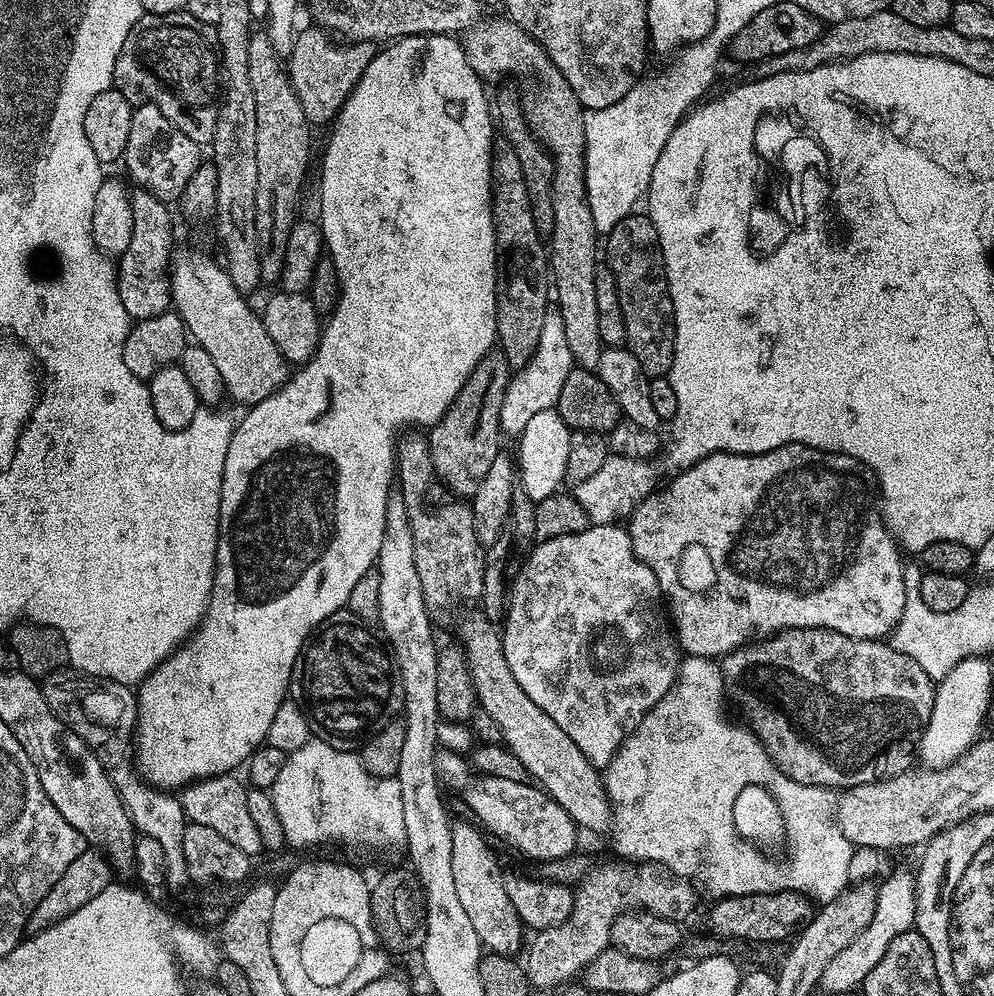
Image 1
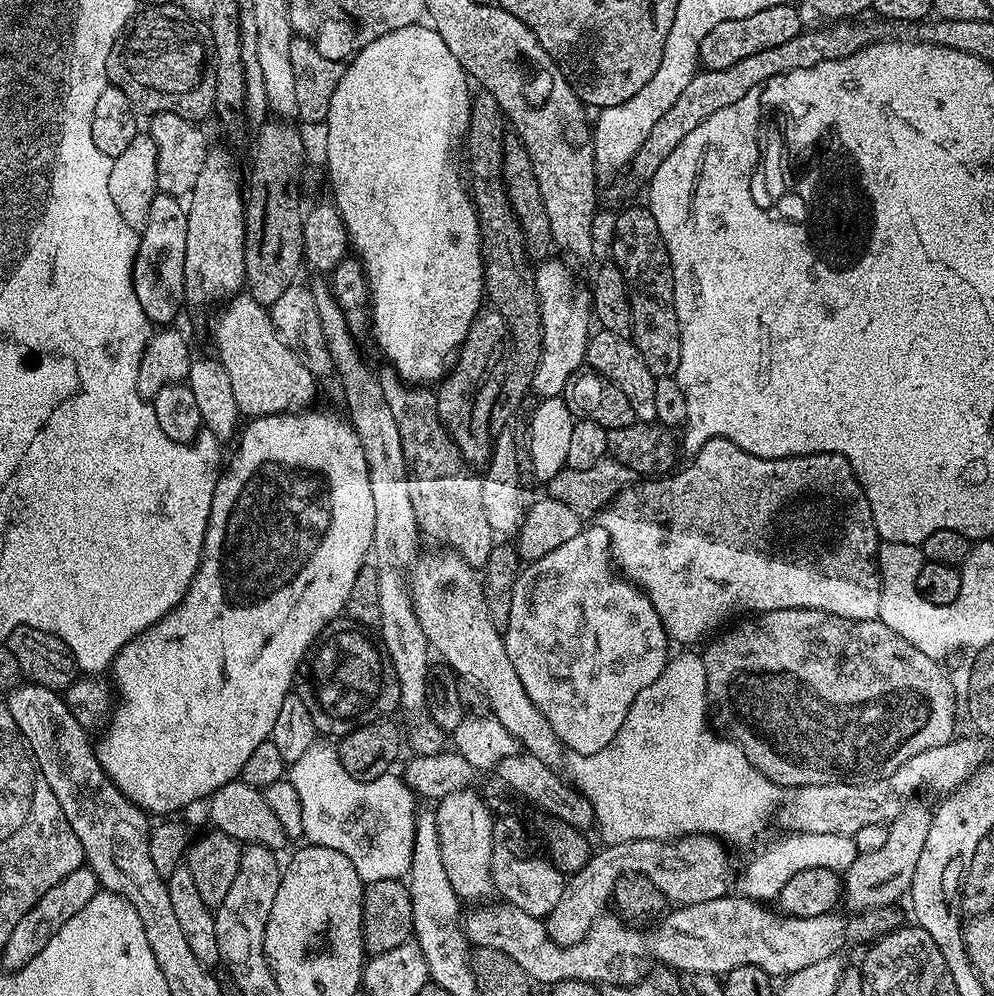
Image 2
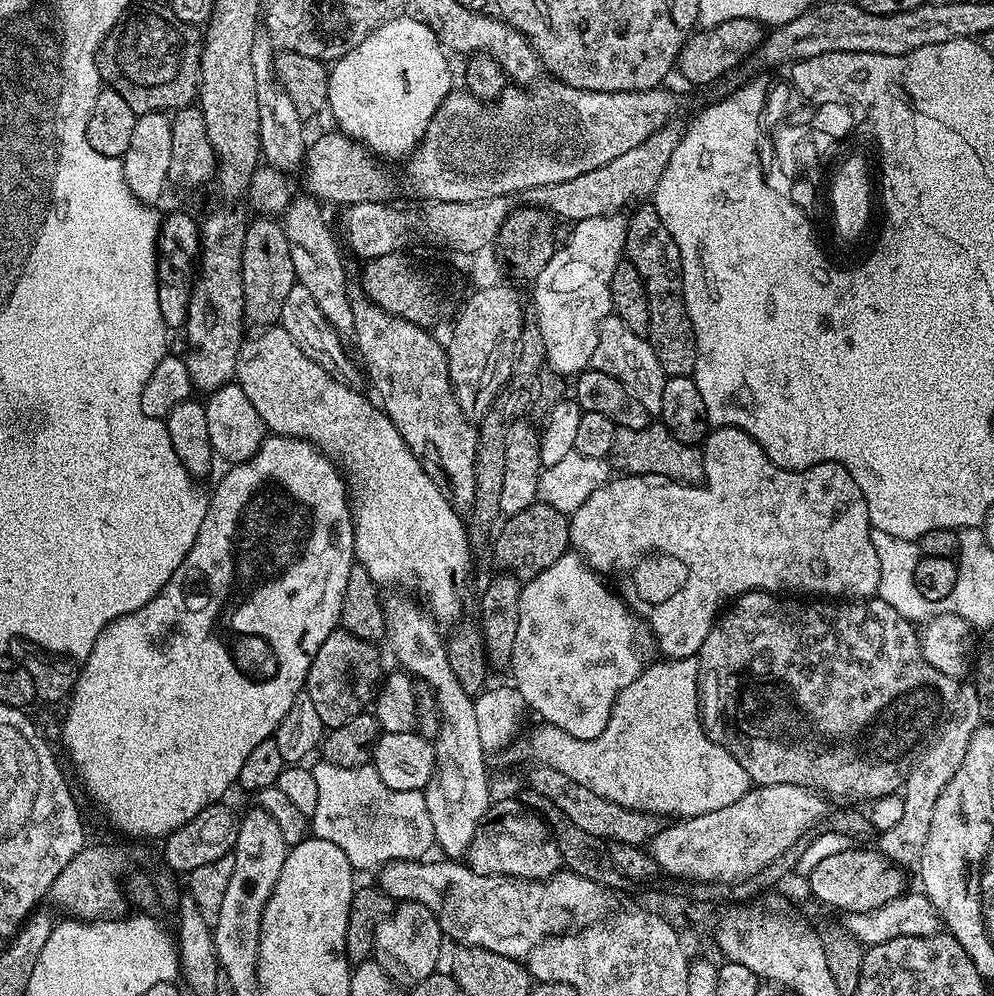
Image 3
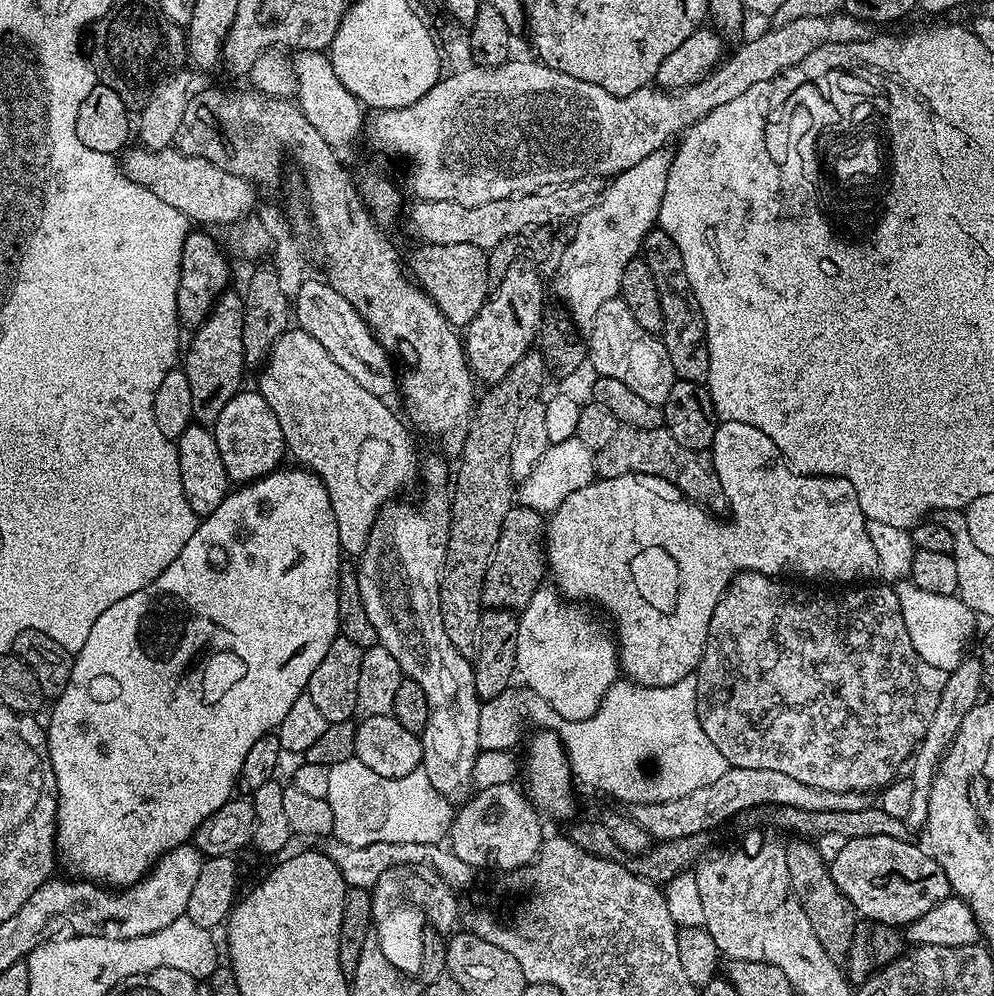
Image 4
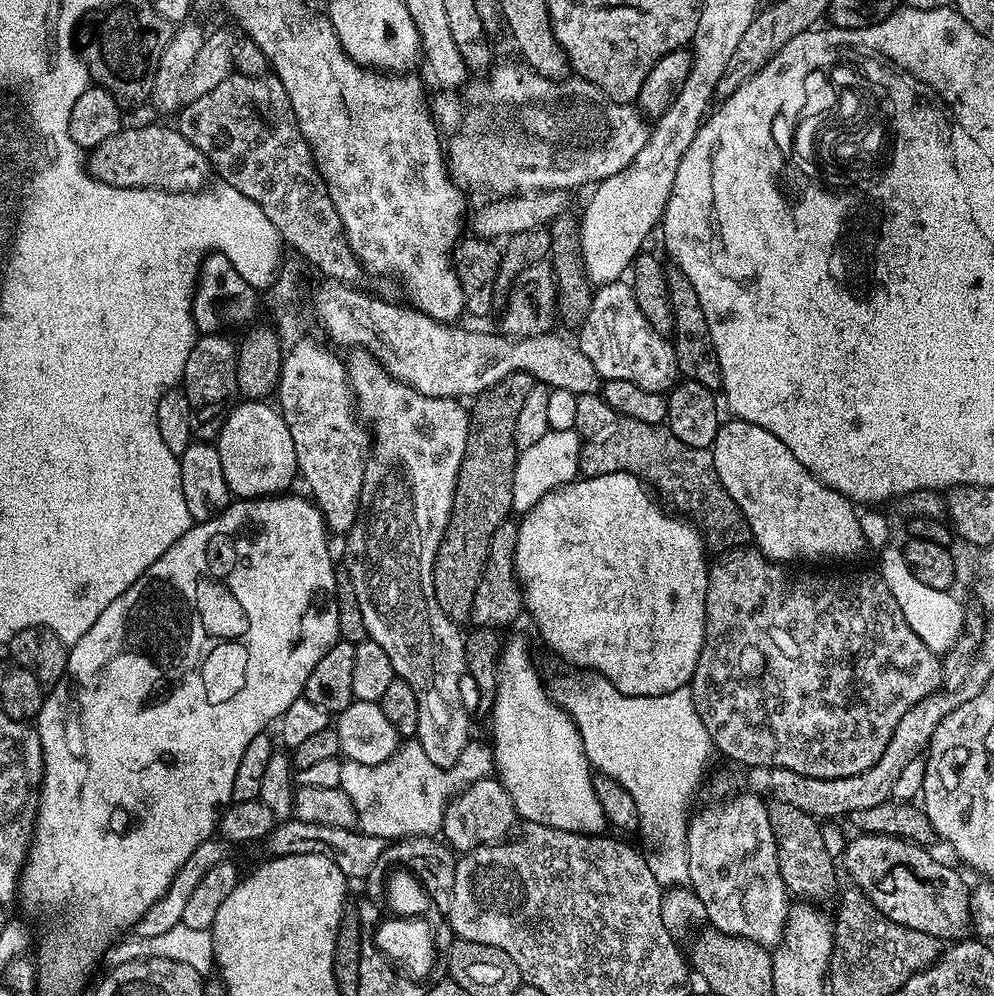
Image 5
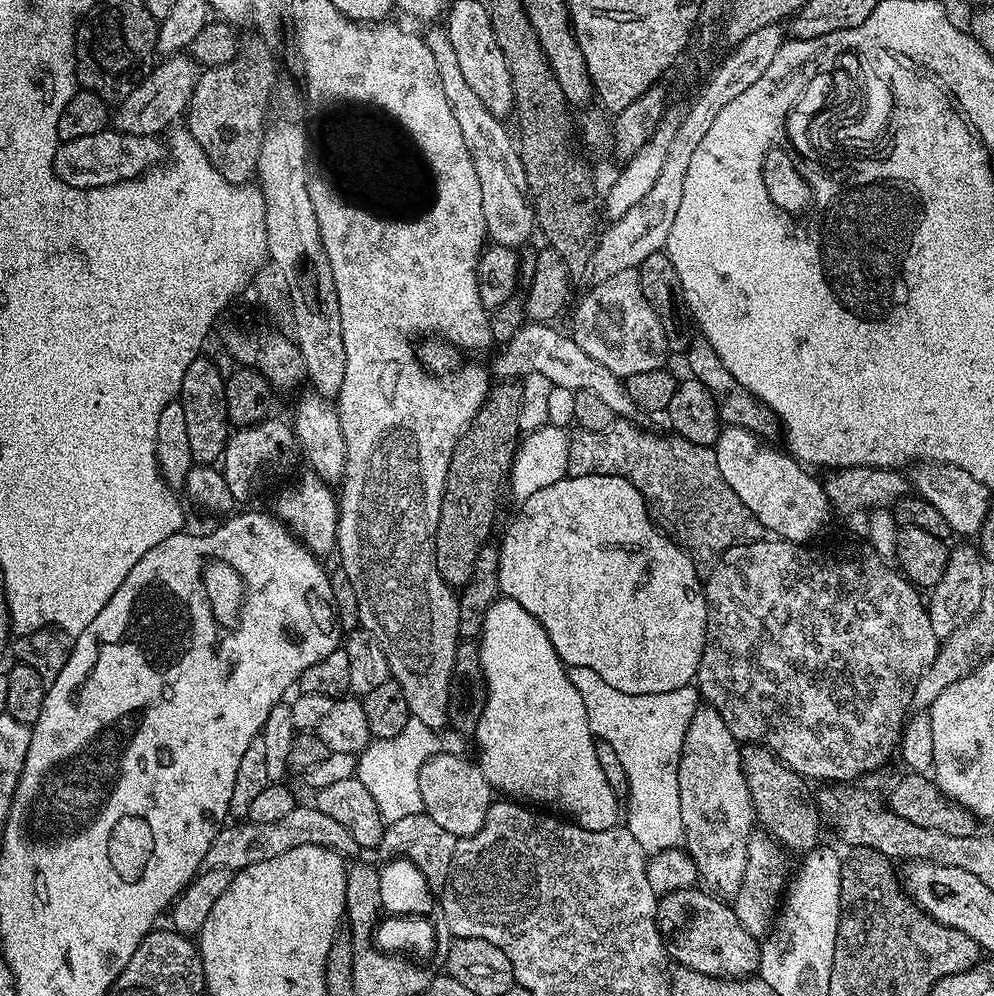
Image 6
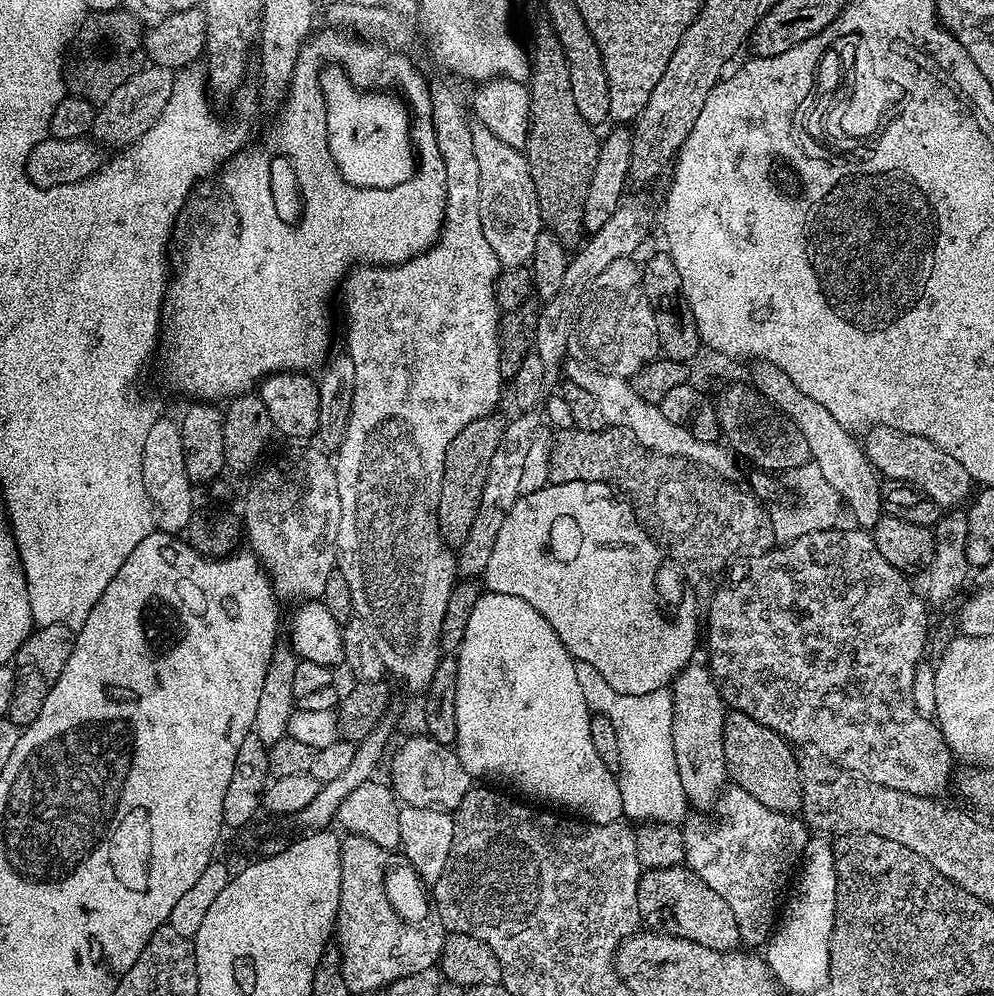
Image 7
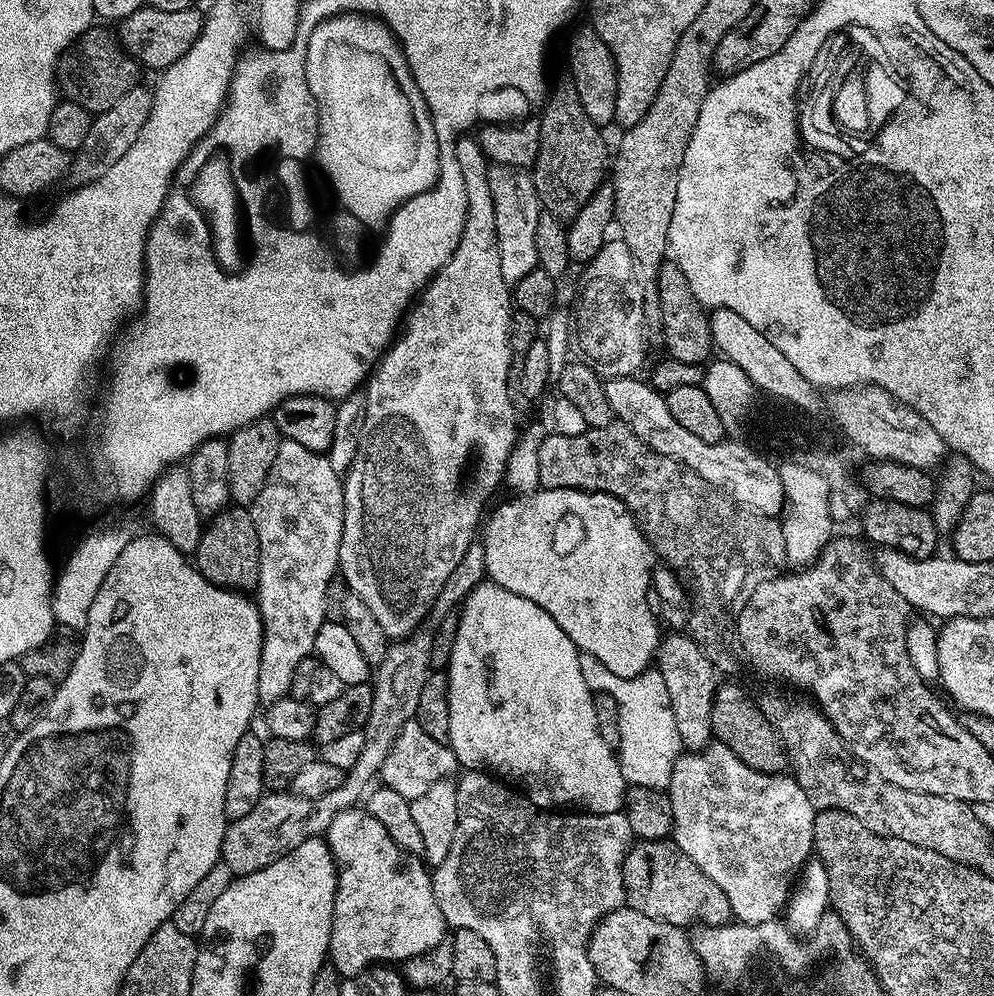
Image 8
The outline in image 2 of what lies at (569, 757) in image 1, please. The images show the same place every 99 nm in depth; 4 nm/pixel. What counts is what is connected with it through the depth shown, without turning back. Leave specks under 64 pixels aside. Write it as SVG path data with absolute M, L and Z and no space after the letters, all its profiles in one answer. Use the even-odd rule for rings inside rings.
M440 550L437 556L428 556L419 561L414 568L414 579L410 584L412 593L412 608L418 614L418 622L422 622L422 634L426 634L429 645L445 660L447 667L461 680L469 680L486 694L488 710L502 726L512 734L517 743L532 756L553 768L559 767L564 760L564 747L553 727L534 702L530 702L530 694L522 686L522 678L518 678L518 670L514 670L514 662L510 662L510 654L506 654L506 646L501 629L496 629L497 622L488 609L487 600L483 594L483 579L481 573L463 559L461 553L455 550Z

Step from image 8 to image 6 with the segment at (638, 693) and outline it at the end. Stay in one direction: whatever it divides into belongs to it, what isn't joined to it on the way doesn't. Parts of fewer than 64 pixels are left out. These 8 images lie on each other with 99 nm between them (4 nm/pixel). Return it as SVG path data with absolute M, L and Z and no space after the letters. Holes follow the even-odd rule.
M574 668L568 677L574 690L582 694L593 737L612 746L618 762L622 762L622 770L626 770L626 827L630 834L634 834L646 854L679 847L684 841L678 794L679 758L687 727L701 703L699 691L689 686L666 694L631 696L606 686L594 670Z

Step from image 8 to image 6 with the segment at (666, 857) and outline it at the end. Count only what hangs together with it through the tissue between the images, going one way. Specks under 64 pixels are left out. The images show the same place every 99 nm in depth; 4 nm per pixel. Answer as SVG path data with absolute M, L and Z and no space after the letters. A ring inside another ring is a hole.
M700 886L674 890L659 897L656 906L656 923L660 926L661 936L670 945L671 959L679 967L689 968L698 974L706 974L719 980L743 980L751 977L760 967L761 941L750 935L746 926L742 926L742 922L738 922L735 907L728 905L727 908L723 902L725 902L723 899L709 894Z

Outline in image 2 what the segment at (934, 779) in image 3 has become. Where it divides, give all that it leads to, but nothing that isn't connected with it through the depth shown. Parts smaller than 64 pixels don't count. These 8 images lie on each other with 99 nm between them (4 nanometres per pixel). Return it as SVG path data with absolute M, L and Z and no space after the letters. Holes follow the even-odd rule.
M913 802L904 809L888 827L888 837L873 853L859 853L855 862L842 876L842 904L852 910L879 909L892 906L900 895L912 887L914 870L918 870L918 857L926 846L926 834L930 834L932 812L924 804Z

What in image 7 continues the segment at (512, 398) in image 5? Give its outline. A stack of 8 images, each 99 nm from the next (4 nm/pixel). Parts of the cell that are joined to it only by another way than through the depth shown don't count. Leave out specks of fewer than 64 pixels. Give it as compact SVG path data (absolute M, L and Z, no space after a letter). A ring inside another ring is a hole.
M500 414L483 416L470 422L470 426L464 426L462 430L458 430L458 438L454 438L454 442L450 442L450 450L446 450L446 462L442 474L442 494L438 494L438 518L440 519L440 535L443 536L444 543L449 546L459 546L466 542L470 526L473 525L474 518L477 517L483 487L486 486L490 458L493 457L498 444L502 441L505 425L506 420L500 417Z

